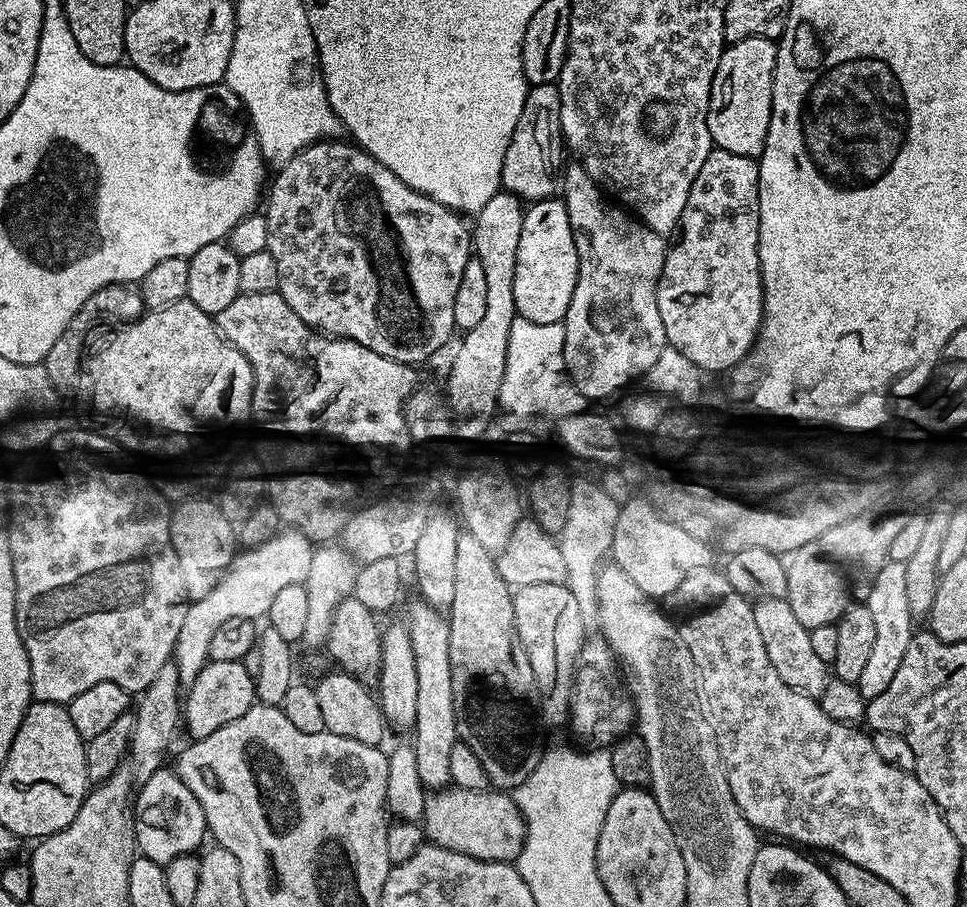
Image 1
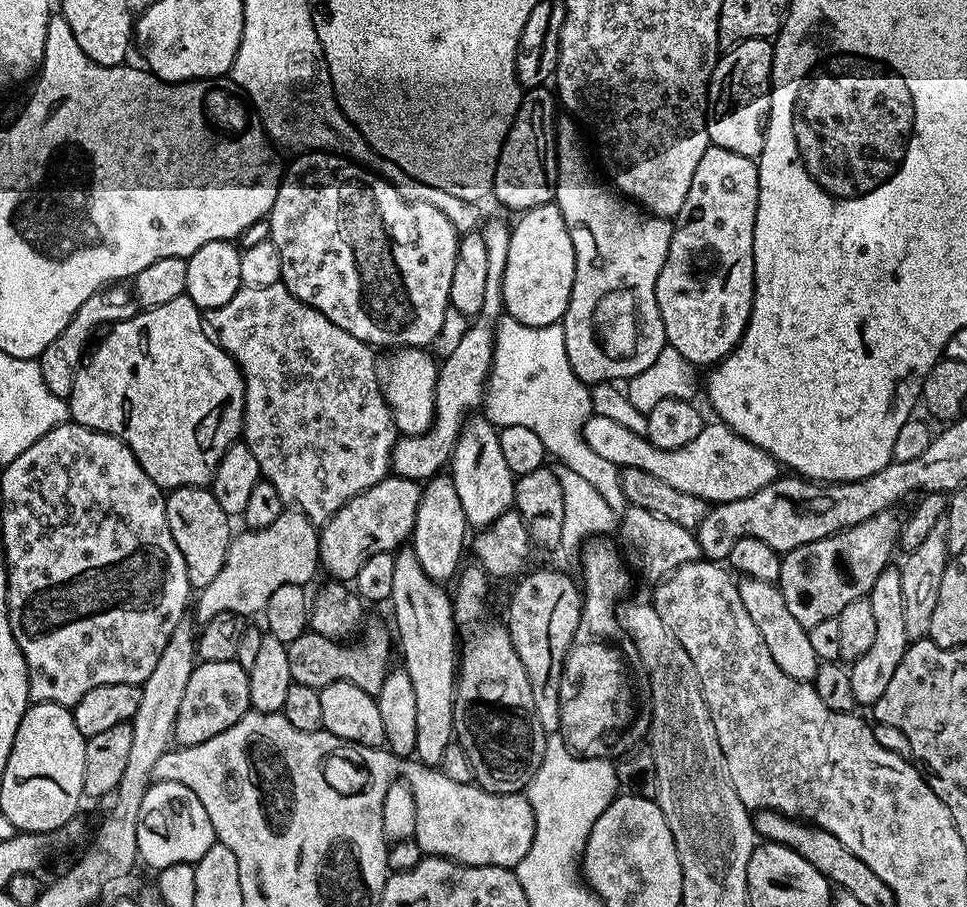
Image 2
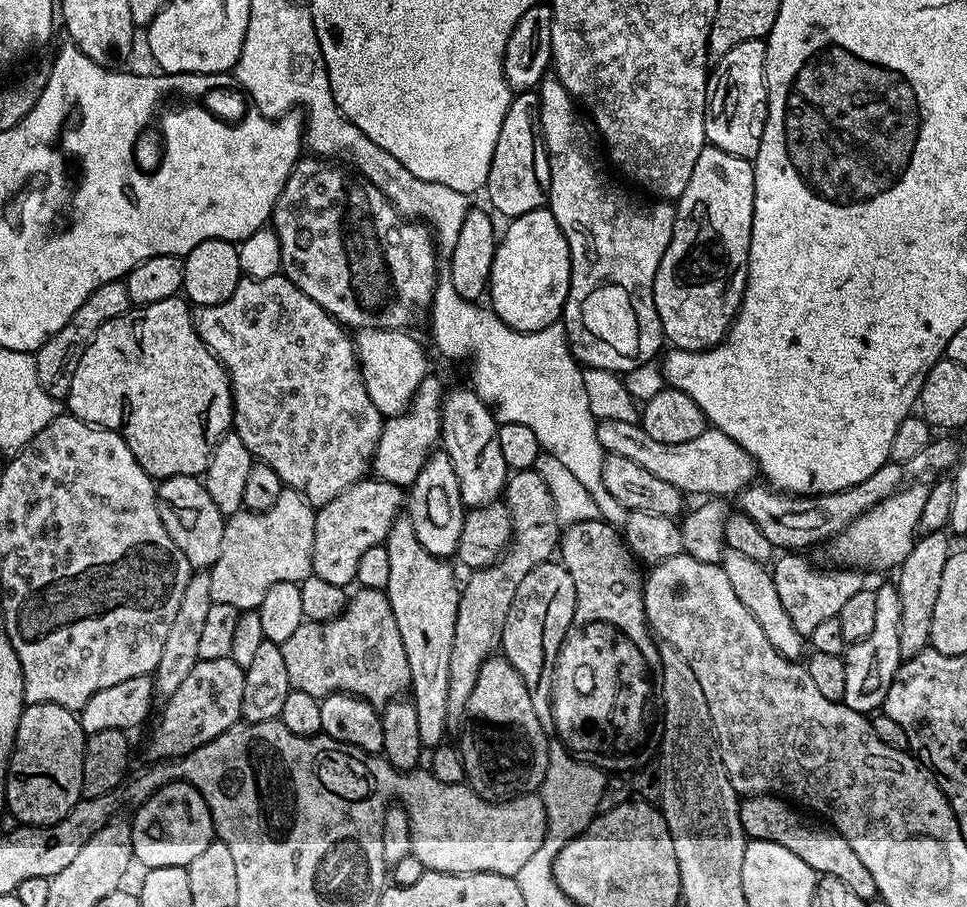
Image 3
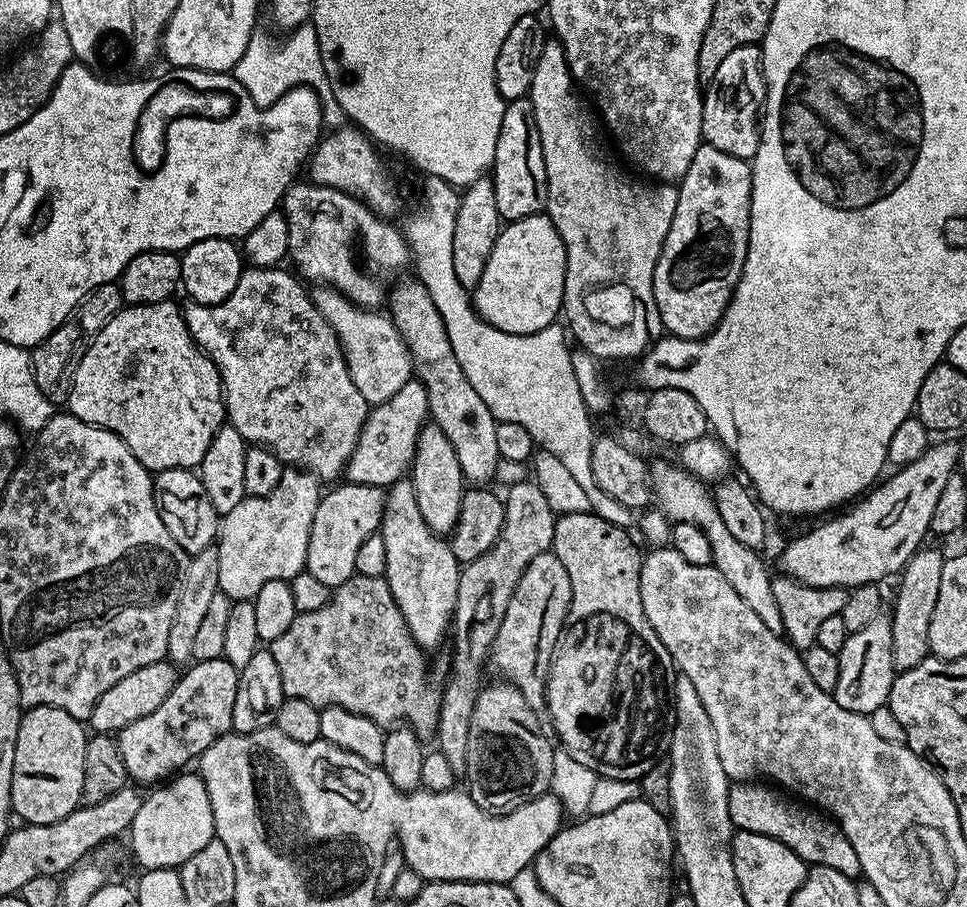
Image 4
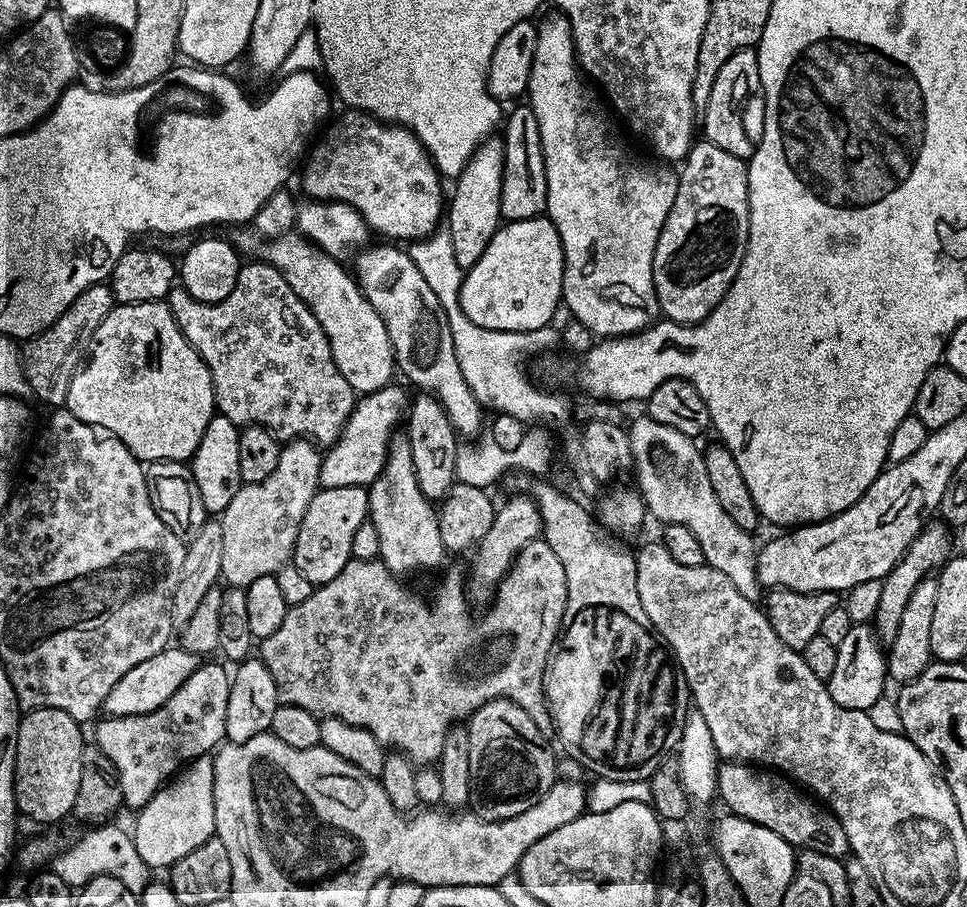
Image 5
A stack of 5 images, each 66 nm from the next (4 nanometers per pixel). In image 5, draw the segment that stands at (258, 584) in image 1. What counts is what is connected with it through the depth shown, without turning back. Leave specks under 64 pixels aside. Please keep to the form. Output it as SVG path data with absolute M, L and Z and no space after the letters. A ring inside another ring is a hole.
M311 439L289 440L281 447L274 474L257 484L244 484L230 506L219 517L222 526L223 583L233 588L247 589L254 578L276 573L292 559L298 528L306 514L306 506L320 488L322 452Z

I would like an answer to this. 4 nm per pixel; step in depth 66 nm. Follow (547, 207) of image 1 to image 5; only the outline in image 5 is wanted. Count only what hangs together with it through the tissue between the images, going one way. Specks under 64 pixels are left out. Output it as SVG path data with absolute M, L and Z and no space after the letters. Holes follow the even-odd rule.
M543 215L533 220L510 220L501 223L494 238L482 250L482 258L463 273L460 290L460 306L470 322L485 327L486 330L526 332L538 330L553 323L552 315L562 304L564 291L564 251L558 230L552 221Z

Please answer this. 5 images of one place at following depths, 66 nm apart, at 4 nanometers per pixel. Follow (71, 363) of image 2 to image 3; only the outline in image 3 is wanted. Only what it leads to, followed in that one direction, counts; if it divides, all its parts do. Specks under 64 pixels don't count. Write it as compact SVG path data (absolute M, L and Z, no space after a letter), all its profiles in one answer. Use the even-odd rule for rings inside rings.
M123 279L99 284L90 294L90 298L86 298L86 302L82 302L82 306L74 310L70 322L66 322L66 326L62 326L58 334L54 334L47 342L35 349L38 382L42 382L42 390L46 390L46 394L50 394L58 401L67 401L70 394L70 382L74 382L74 370L78 370L78 362L86 346L102 325L128 311L131 304L128 285Z

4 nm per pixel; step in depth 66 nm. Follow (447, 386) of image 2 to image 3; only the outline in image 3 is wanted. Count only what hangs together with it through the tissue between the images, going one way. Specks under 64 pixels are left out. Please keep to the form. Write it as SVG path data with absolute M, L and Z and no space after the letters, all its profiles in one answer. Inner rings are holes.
M425 378L420 384L407 412L384 420L384 429L380 431L376 453L372 455L371 471L375 479L385 480L407 489L422 474L422 466L426 466L429 456L441 443L440 402L442 387L433 378Z

